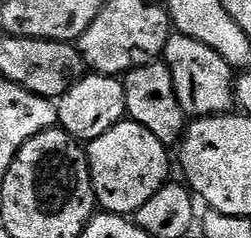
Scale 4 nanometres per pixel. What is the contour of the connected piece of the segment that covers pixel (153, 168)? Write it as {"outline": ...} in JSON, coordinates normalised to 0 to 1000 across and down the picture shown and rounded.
{"outline":[[[510,496],[442,529],[426,563],[394,563],[394,580],[351,592],[355,727],[382,853],[462,908],[526,912],[554,866],[570,866],[570,849],[586,849],[586,832],[677,752],[673,639],[661,605],[633,597],[602,546],[570,546],[570,529]]]}

